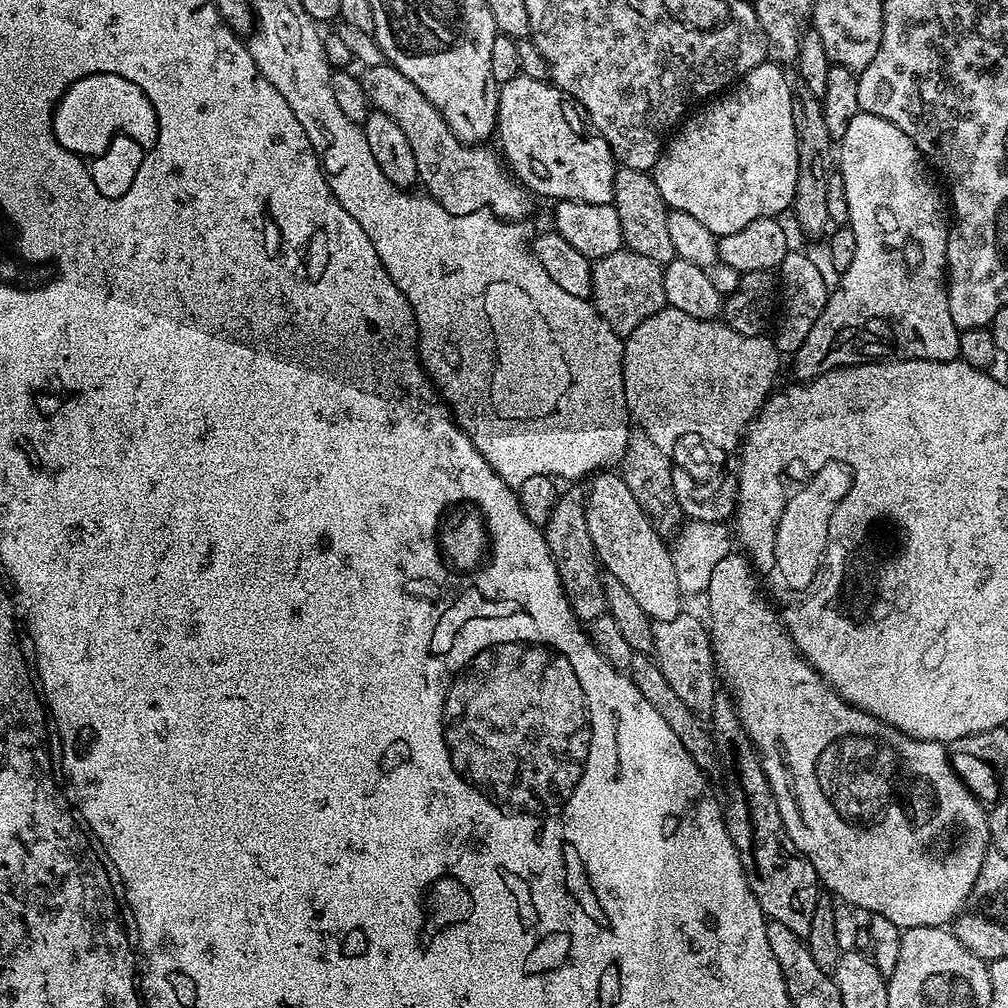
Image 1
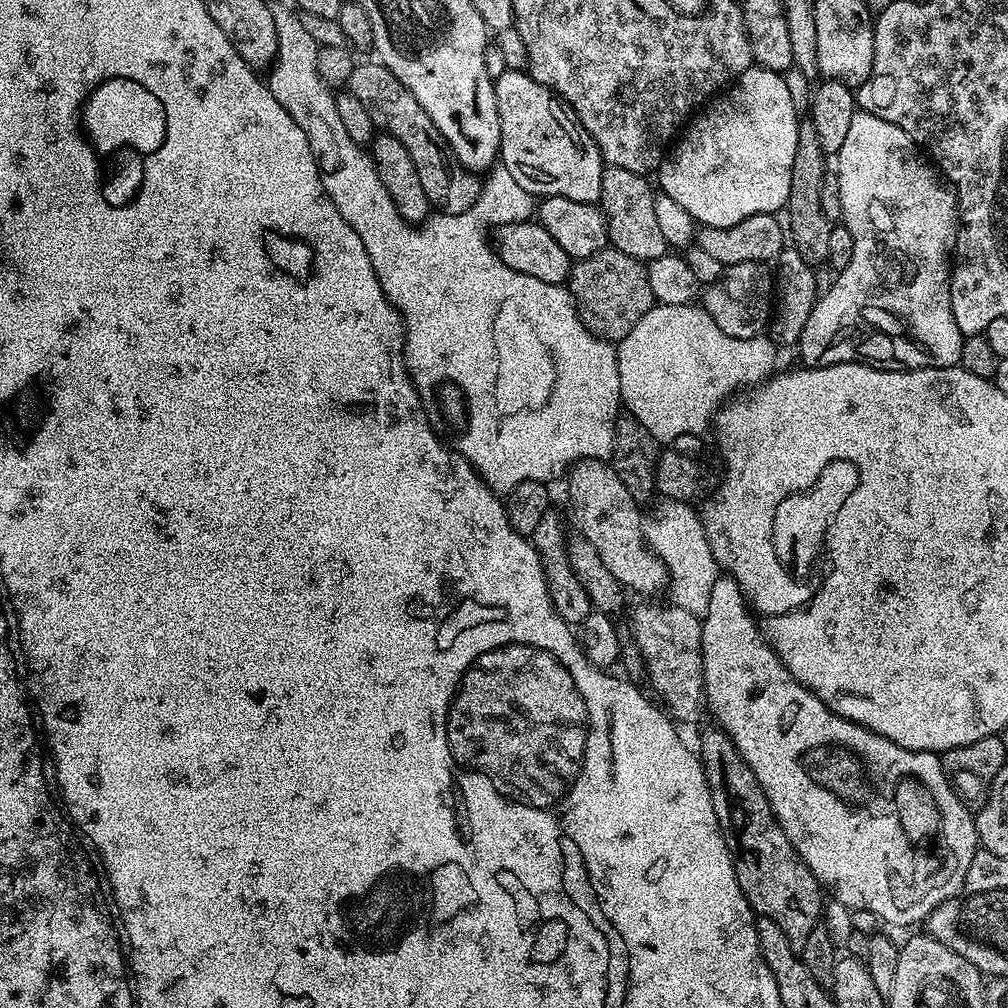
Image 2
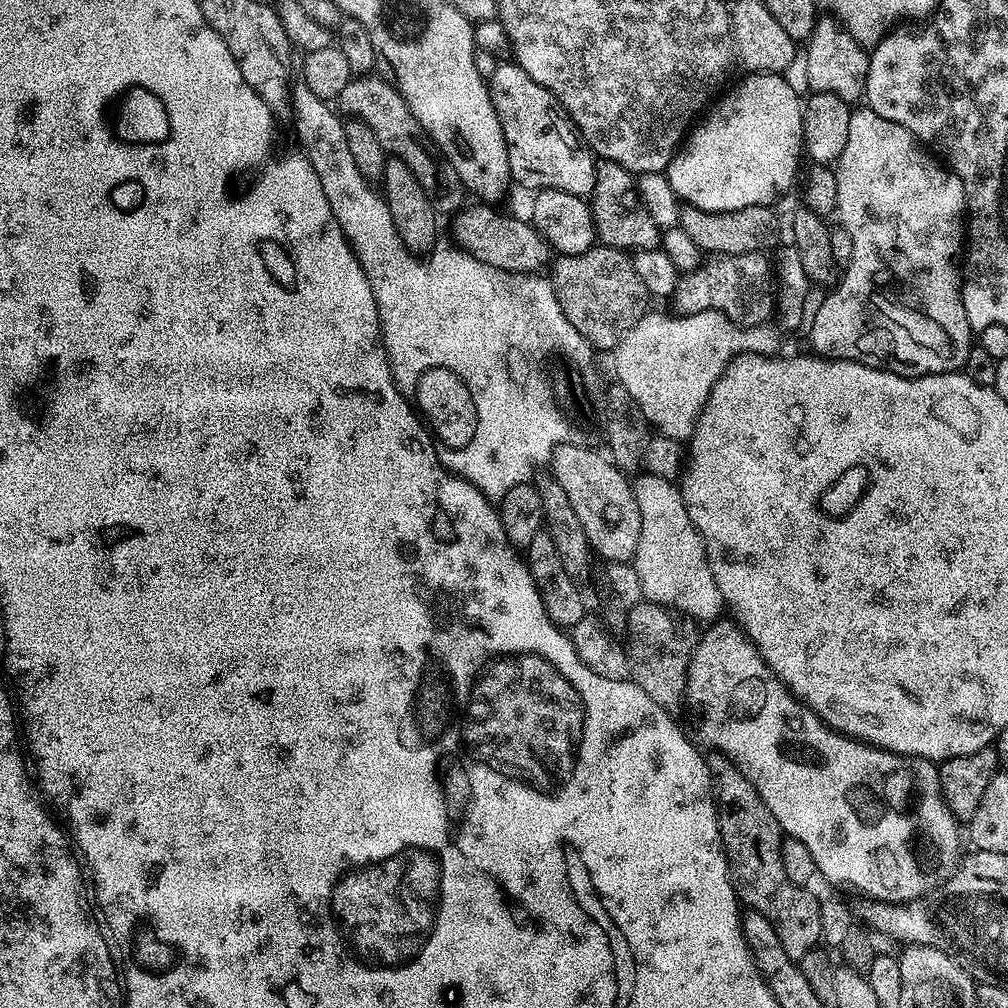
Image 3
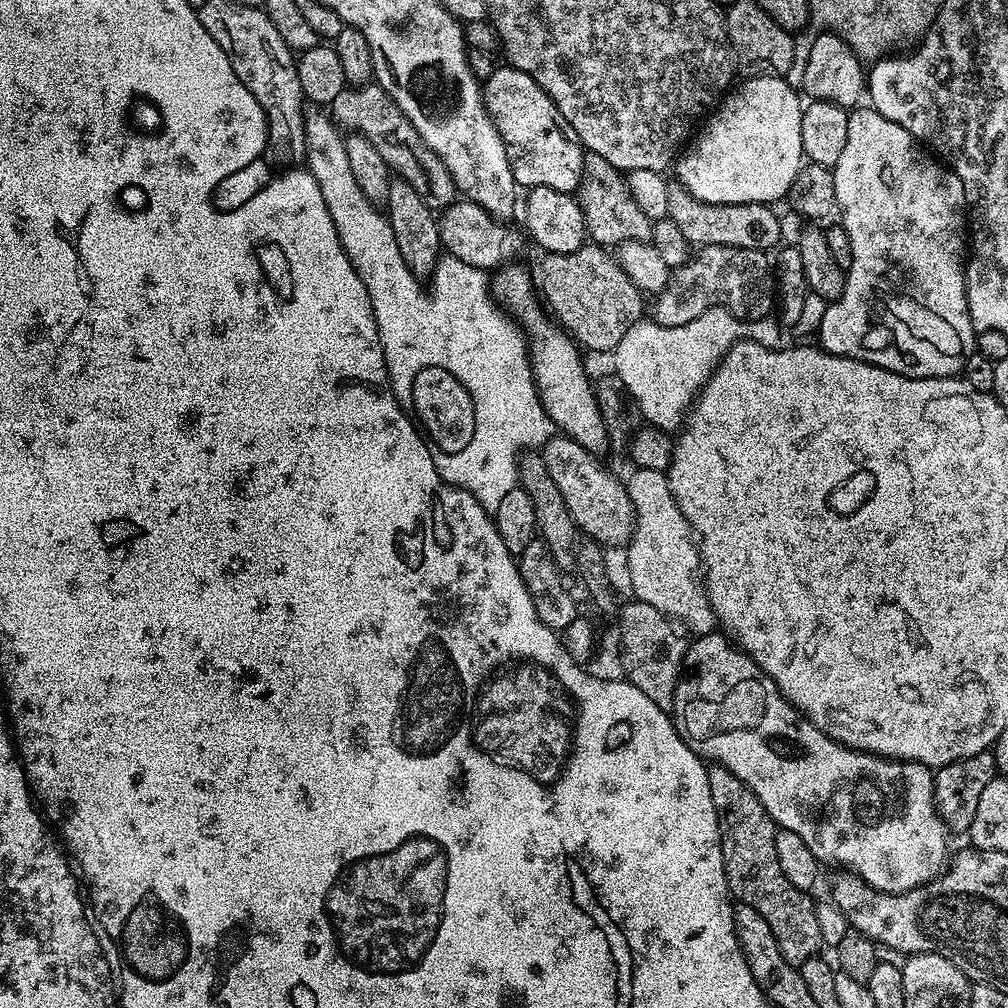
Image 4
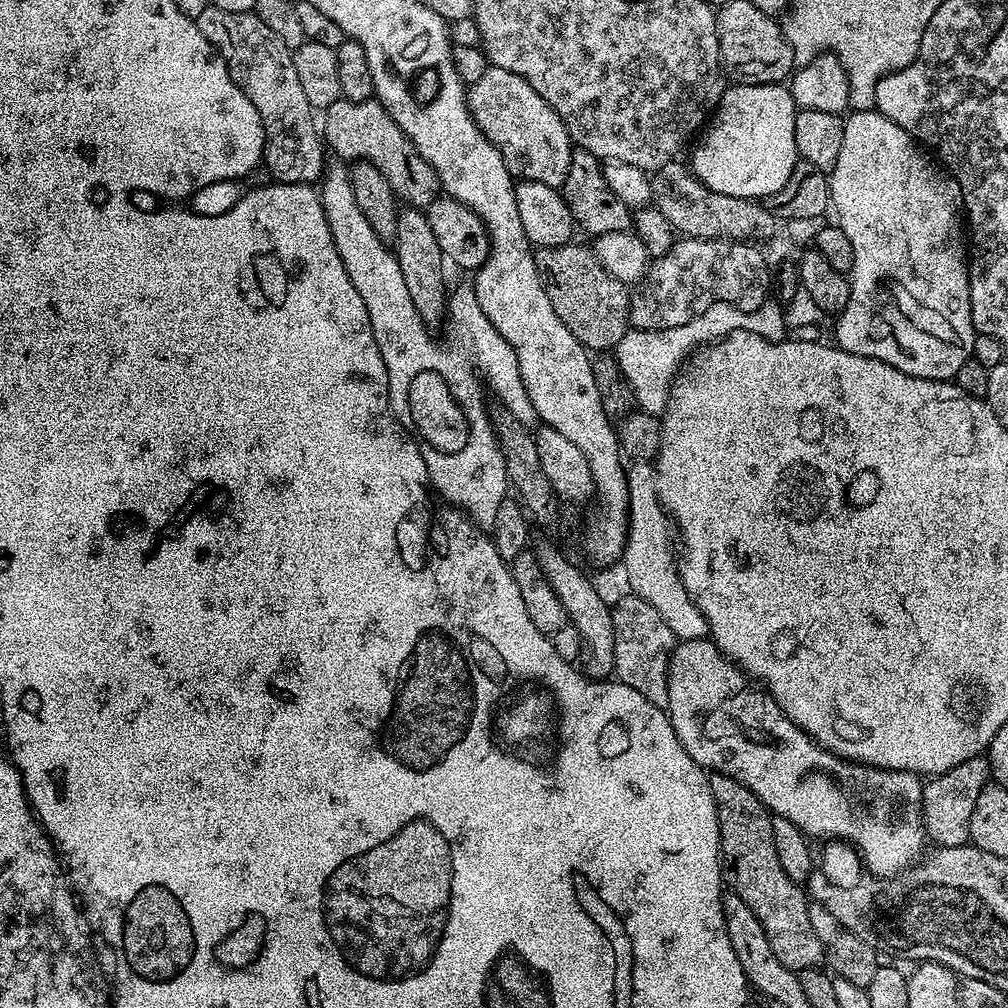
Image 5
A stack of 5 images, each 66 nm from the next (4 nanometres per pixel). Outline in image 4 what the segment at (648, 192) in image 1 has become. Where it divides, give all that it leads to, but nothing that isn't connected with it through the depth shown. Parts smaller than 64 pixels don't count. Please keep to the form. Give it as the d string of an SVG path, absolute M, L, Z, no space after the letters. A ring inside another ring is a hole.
M588 152L584 158L584 177L578 189L580 209L588 227L587 239L601 246L619 246L628 240L648 240L652 235L653 221L642 214L634 194L630 194L627 179L619 168L610 166L602 154Z

